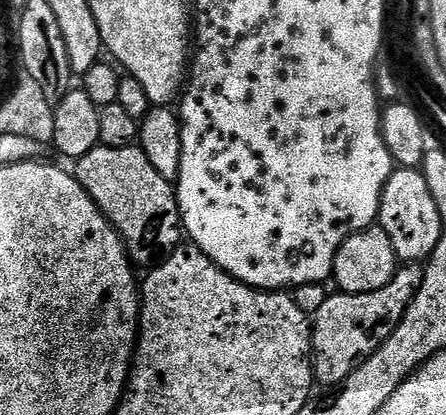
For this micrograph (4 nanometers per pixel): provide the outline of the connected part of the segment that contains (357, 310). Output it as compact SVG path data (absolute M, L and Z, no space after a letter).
M404 265L396 271L392 281L385 284L383 288L365 295L349 295L340 292L337 295L327 297L325 304L321 304L321 308L317 308L311 327L311 352L313 355L311 366L315 370L315 380L320 387L322 385L327 386L323 388L339 387L361 363L369 360L373 356L373 352L377 352L377 348L381 348L381 344L385 344L385 340L389 340L389 336L401 324L409 304L421 288L423 272L422 265Z

